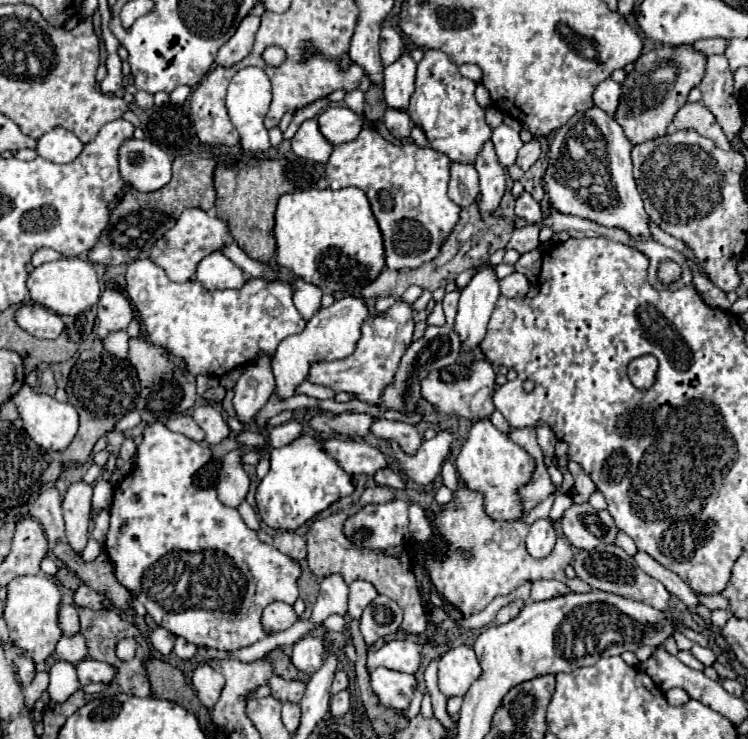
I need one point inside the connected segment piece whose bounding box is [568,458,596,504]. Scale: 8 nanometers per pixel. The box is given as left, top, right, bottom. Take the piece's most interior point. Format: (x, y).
(583, 485)

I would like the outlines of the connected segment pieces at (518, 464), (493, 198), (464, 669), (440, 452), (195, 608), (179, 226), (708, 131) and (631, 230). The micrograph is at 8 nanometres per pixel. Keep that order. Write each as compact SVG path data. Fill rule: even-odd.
M488 418L478 420L472 426L470 436L456 458L456 468L462 482L470 490L476 490L484 496L486 512L490 518L514 520L520 516L518 488L530 482L532 472L534 472L534 462L528 452L524 452L518 444L514 444L506 434L496 430Z
M492 140L484 142L484 148L478 152L476 162L474 162L478 174L480 174L480 214L488 216L498 210L500 198L506 188L506 168L498 162L498 156L494 152Z
M456 646L438 660L438 686L444 696L464 696L470 684L480 676L480 664L472 646Z
M442 430L432 440L424 440L416 454L406 454L398 444L392 444L392 454L398 470L416 484L430 484L442 470L442 462L450 452L452 434Z
M162 422L146 426L134 470L114 488L106 554L114 566L116 580L144 604L158 626L170 630L174 636L184 636L196 646L238 650L268 636L260 622L266 605L276 600L286 604L296 602L300 564L274 546L260 542L258 534L242 522L240 514L218 500L216 488L196 486L194 476L210 458L210 448L168 430Z
M188 208L182 212L182 216L178 218L176 226L170 228L170 232L166 232L152 248L150 252L150 260L160 266L170 280L174 282L186 282L194 276L196 272L196 264L208 256L214 250L220 250L224 246L224 242L228 240L230 232L228 232L228 224L224 220L220 220L218 216L210 216L200 208Z
M686 102L674 116L674 128L686 130L694 128L698 134L714 140L714 144L722 150L730 150L730 142L724 136L720 124L716 122L714 114L702 102Z
M592 106L586 112L574 114L568 124L556 130L556 134L550 140L550 166L544 174L544 180L548 184L548 194L550 194L550 206L562 214L574 214L580 218L588 218L596 224L602 226L614 226L622 228L632 236L640 238L650 238L650 228L648 228L648 214L644 212L642 198L636 190L634 176L632 176L632 158L630 158L630 142L624 136L620 124L616 124L614 116L606 114L604 110Z

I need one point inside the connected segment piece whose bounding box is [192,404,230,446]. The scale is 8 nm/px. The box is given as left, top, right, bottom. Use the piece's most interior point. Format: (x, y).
(207, 417)

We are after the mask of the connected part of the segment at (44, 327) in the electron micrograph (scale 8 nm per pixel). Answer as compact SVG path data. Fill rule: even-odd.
M26 304L14 314L16 324L36 338L58 338L64 330L62 318L38 304Z

